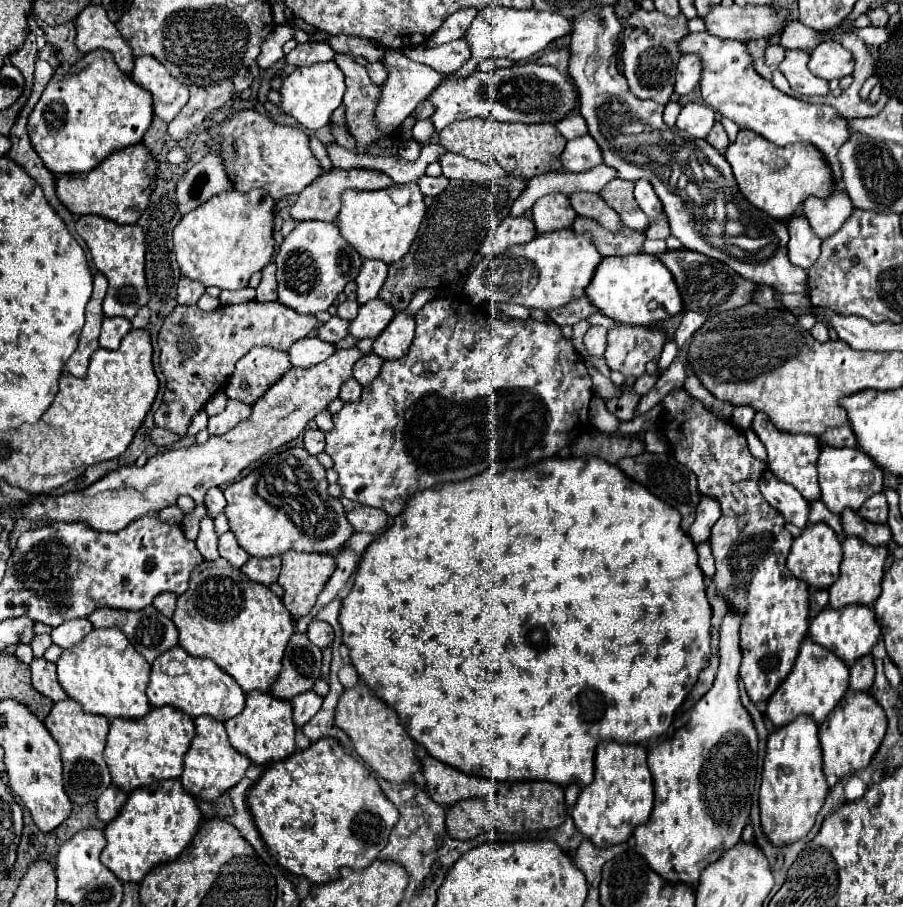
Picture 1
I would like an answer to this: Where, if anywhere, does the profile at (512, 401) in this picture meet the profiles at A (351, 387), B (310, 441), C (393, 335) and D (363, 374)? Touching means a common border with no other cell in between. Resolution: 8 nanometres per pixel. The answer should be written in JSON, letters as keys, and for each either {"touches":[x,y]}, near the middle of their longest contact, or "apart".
{"A":{"touches":[358,399]},"B":{"touches":[324,442]},"C":{"touches":[410,345]},"D":{"touches":[376,375]}}

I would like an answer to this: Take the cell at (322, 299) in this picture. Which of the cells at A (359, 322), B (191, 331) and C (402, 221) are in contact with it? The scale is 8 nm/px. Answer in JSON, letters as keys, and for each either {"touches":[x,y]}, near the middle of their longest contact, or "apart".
{"A":"apart","B":{"touches":[293,308]},"C":{"touches":[346,240]}}

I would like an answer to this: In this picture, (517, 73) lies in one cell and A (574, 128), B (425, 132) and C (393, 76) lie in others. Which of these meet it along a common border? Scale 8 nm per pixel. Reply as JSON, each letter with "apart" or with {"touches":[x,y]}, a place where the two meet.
{"A":{"touches":[564,115]},"B":{"touches":[433,124]},"C":{"touches":[434,87]}}

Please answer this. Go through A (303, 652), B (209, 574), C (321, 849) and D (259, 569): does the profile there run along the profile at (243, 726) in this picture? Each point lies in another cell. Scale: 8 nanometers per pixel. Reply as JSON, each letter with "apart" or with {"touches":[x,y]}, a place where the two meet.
{"A":{"touches":[276,696]},"B":{"touches":[257,690]},"C":{"touches":[281,758]},"D":"apart"}

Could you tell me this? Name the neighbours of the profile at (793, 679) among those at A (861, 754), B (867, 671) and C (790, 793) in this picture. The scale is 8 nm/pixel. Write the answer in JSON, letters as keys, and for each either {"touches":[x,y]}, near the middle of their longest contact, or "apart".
{"A":{"touches":[834,707]},"B":{"touches":[848,676]},"C":{"touches":[796,717]}}

